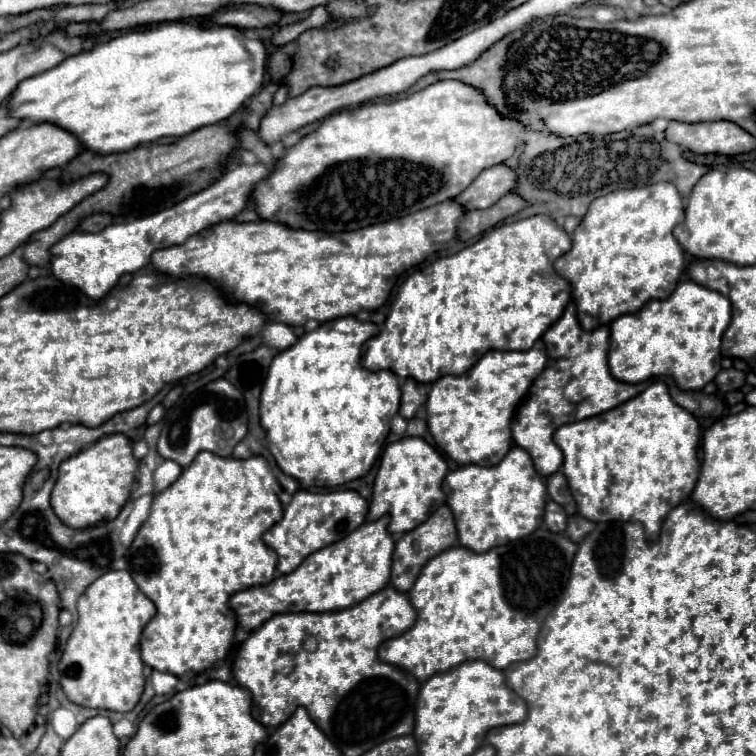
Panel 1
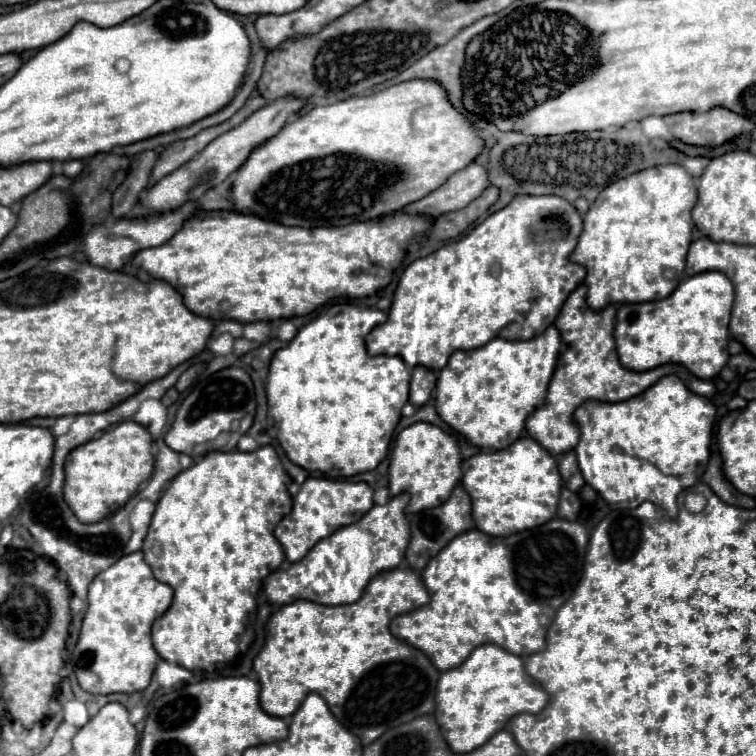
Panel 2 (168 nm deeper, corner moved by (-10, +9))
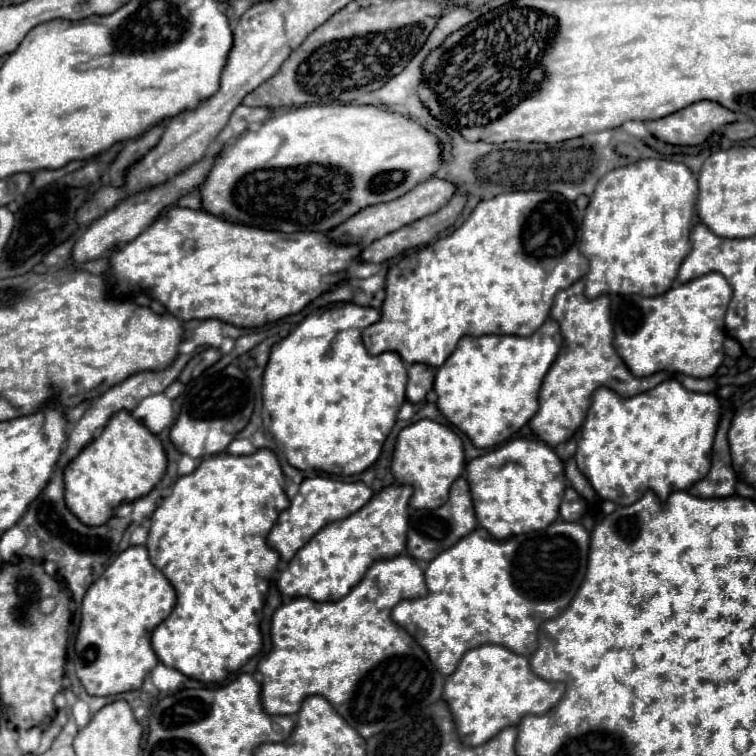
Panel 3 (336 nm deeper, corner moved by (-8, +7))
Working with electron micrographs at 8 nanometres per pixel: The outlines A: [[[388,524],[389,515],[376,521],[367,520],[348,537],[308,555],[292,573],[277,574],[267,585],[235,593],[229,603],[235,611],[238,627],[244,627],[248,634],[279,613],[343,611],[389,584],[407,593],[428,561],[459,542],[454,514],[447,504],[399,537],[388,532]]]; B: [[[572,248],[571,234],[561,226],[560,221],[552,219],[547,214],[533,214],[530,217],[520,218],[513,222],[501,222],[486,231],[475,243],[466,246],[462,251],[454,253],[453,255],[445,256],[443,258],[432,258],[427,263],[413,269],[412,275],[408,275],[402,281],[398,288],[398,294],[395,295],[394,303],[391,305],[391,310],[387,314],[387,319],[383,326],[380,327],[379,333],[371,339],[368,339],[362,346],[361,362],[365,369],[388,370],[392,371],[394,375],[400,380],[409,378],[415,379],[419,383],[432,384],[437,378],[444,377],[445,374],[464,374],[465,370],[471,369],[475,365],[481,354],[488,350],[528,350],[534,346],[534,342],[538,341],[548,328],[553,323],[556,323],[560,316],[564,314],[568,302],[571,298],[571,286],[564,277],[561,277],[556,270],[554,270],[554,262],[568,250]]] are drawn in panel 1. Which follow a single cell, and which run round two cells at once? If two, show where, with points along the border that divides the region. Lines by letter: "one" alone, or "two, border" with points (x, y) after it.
A: two, border (396, 537), (390, 560), (389, 583)
B: one

